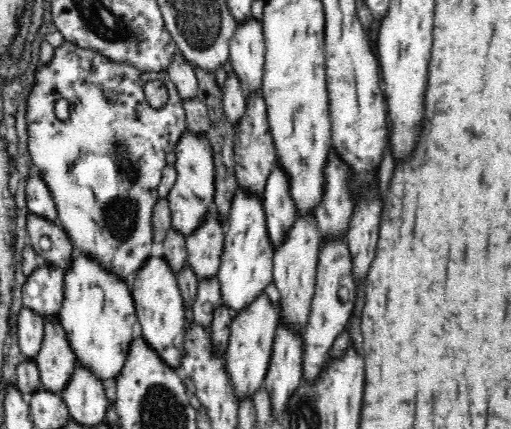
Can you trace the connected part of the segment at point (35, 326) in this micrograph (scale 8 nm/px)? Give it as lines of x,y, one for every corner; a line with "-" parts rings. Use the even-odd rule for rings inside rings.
23,306
18,313
17,320
18,346
21,354
26,361
36,358
40,352
41,344
44,336
44,319
41,314
29,310
27,306

